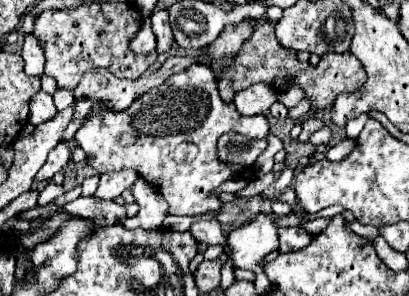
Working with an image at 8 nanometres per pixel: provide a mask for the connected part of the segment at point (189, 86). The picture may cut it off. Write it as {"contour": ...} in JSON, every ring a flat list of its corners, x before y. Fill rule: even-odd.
{"contour":[[194,64,192,68,170,76,162,86,152,88,150,92,138,96,134,104,122,112,106,108,102,102,92,106,92,112,84,120,84,124,76,132,76,142,88,156,88,166,98,174,132,168,152,184,168,202,170,214,206,214,222,208,222,200,218,198,218,186,226,180,244,176,242,166,230,166,220,162,218,158,218,138,224,132,236,132,246,138,266,138,270,132,268,118,264,114,242,116,234,104,226,104,218,92,216,72,206,64]]}

